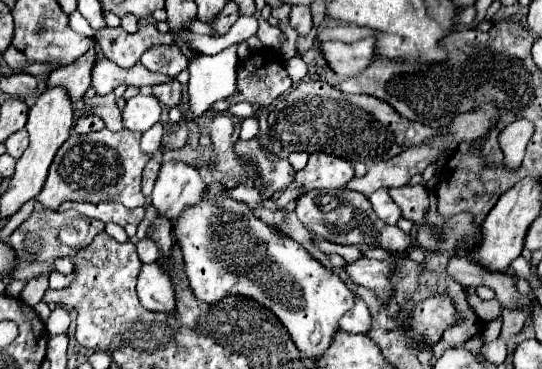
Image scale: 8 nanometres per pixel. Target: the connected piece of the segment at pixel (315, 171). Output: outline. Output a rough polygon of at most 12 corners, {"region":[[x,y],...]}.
{"region":[[312,154],[290,190],[276,200],[280,210],[298,190],[346,188],[354,178],[348,160]]}

